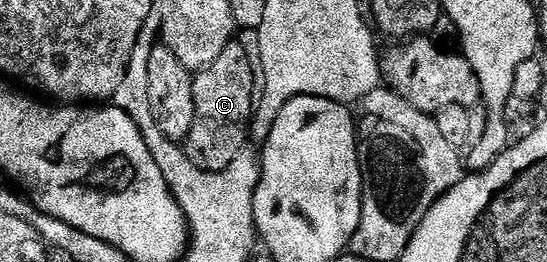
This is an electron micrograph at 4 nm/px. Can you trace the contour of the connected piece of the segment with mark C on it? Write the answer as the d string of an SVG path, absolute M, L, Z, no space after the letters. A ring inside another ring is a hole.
M233 42L210 62L210 66L199 69L192 81L194 90L194 126L186 141L188 156L202 172L218 173L226 170L238 154L245 151L250 140L254 101L258 96L258 72L254 67L254 56L239 42Z

